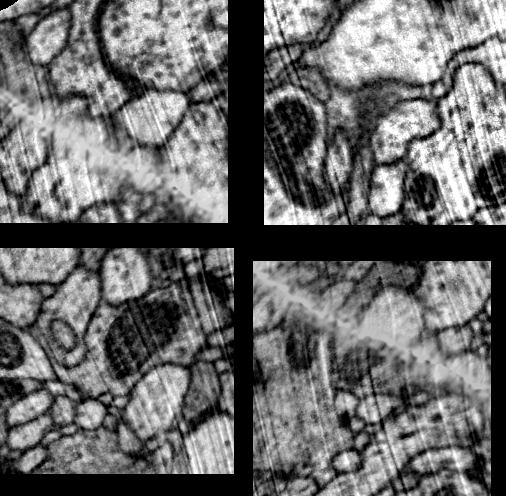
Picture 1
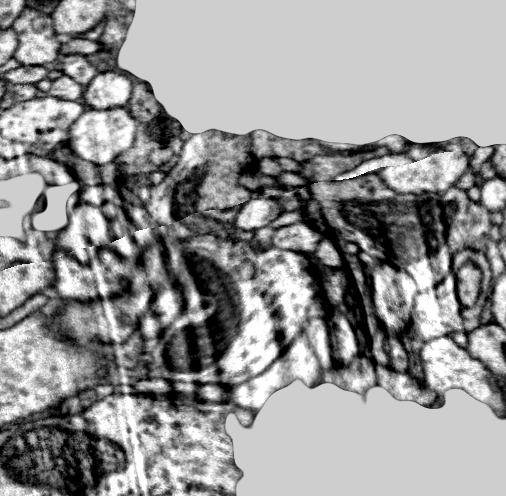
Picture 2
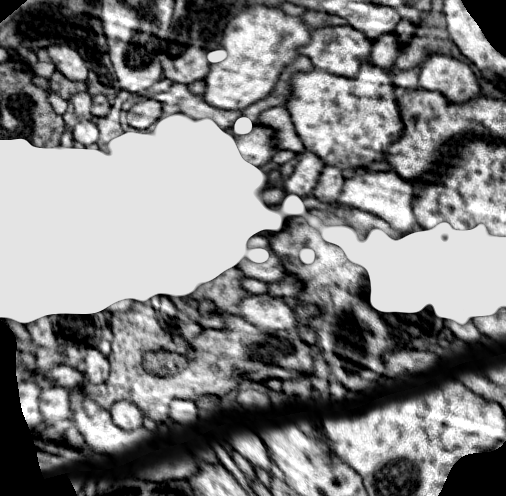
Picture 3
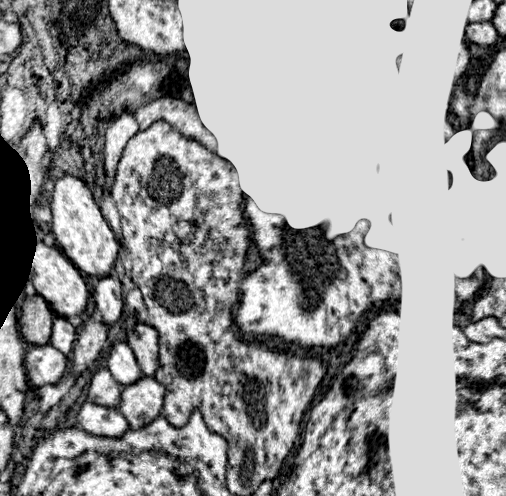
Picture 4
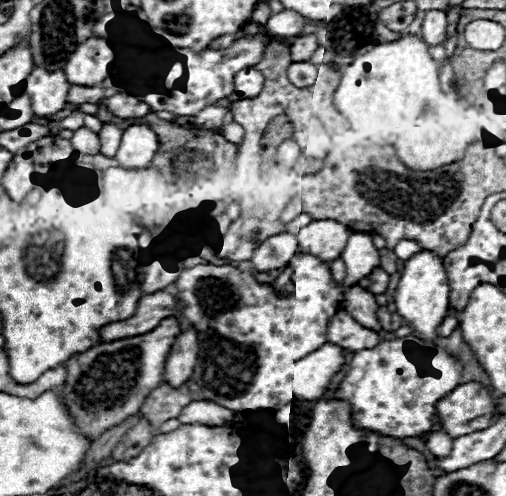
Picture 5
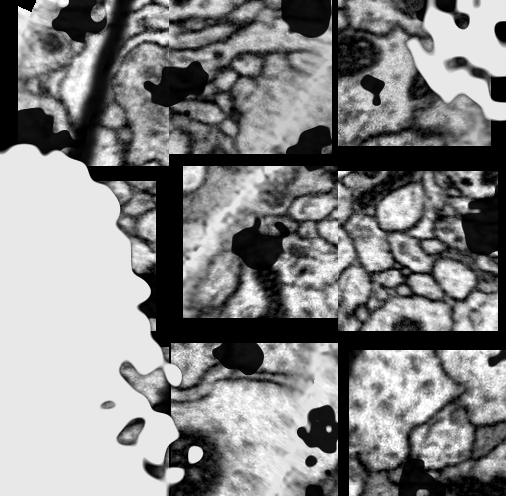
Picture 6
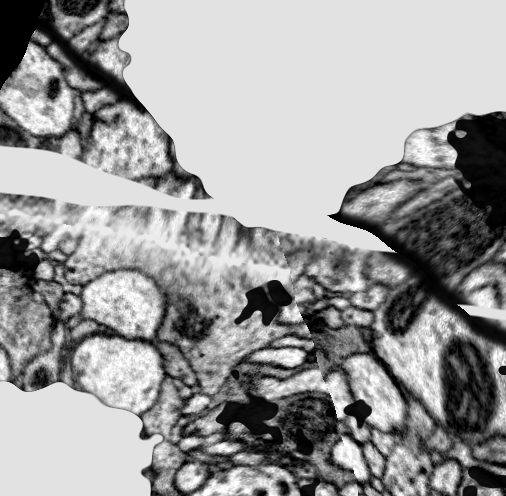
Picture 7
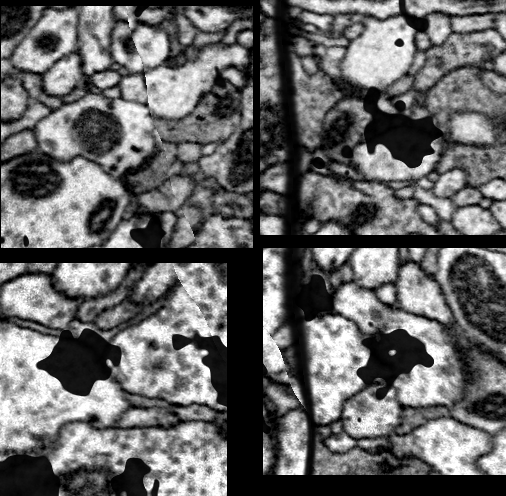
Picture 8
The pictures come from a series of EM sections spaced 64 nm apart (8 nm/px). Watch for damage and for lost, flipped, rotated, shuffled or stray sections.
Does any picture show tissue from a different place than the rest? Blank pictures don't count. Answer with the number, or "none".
4

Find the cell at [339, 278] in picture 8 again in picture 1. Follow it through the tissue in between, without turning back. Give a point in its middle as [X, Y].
[92, 253]

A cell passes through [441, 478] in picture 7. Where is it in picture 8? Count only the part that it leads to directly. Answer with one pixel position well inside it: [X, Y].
[59, 81]

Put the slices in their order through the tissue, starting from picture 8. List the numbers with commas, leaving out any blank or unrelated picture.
8, 6, 1, 2, 3, 5, 7

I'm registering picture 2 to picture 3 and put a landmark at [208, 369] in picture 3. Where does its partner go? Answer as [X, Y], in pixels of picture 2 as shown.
[204, 153]

